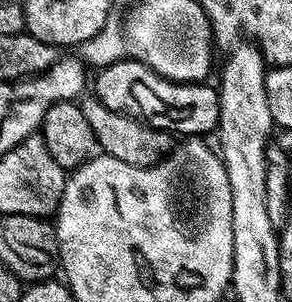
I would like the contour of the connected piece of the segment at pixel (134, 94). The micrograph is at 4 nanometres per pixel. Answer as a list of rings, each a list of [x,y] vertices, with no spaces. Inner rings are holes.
[[[130,57],[119,59],[113,65],[98,68],[96,77],[93,79],[93,95],[101,101],[101,105],[109,105],[122,115],[133,117],[142,123],[148,123],[162,131],[169,131],[179,137],[207,137],[218,128],[219,125],[219,92],[210,82],[200,81],[197,83],[174,83],[149,69],[144,63],[139,63]]]

